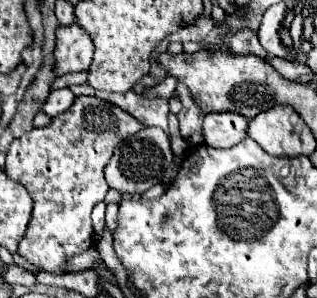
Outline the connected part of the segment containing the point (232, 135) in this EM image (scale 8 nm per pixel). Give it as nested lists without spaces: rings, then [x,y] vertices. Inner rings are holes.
[[[235,113],[205,115],[203,139],[207,145],[217,149],[229,149],[241,143],[247,135],[247,119]]]

